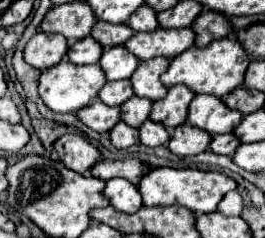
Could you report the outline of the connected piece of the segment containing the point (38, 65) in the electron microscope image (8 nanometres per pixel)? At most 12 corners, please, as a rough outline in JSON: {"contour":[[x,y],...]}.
{"contour":[[39,31],[23,59],[39,71],[65,59],[63,35]]}

